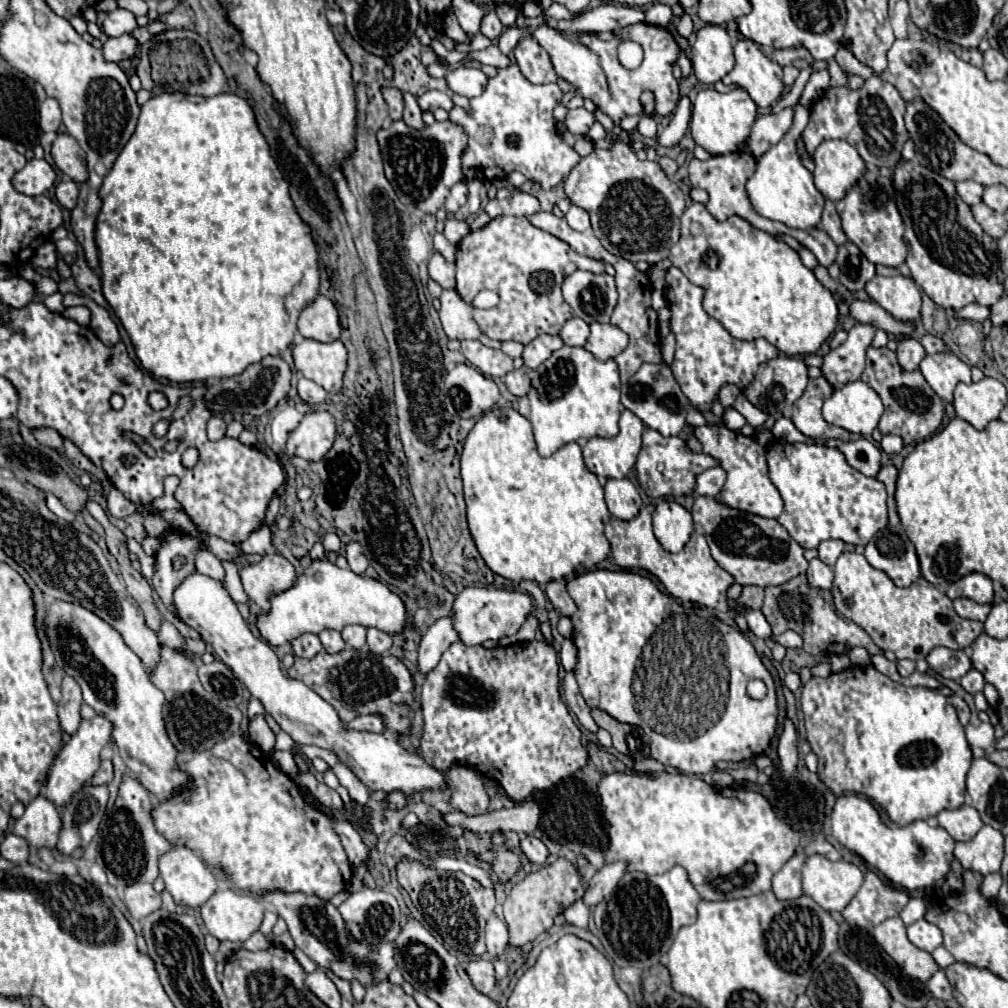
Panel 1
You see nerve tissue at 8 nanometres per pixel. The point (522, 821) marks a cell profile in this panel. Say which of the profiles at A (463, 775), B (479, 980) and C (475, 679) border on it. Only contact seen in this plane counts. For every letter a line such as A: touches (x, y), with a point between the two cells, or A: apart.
A: touches (470, 815)
B: apart
C: touches (524, 800)

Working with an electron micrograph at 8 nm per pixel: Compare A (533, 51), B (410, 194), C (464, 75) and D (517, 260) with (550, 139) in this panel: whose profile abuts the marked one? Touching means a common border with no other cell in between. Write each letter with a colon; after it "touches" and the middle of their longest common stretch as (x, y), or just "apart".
A: touches (528, 79)
B: touches (466, 147)
C: touches (481, 92)
D: apart

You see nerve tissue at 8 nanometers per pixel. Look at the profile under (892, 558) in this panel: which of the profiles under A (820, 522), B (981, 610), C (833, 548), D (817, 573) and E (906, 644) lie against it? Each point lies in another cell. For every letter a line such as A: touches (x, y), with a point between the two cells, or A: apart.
A: touches (875, 534)
B: apart
C: apart
D: apart
E: touches (888, 575)

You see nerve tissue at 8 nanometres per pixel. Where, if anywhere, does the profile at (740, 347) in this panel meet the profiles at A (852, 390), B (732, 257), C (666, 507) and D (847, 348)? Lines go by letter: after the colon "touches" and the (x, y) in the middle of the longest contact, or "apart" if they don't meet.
A: apart
B: touches (717, 319)
C: apart
D: apart

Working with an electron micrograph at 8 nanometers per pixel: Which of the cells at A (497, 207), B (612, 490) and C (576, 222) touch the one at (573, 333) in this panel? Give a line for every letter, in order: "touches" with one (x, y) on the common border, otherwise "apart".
A: apart
B: apart
C: apart

